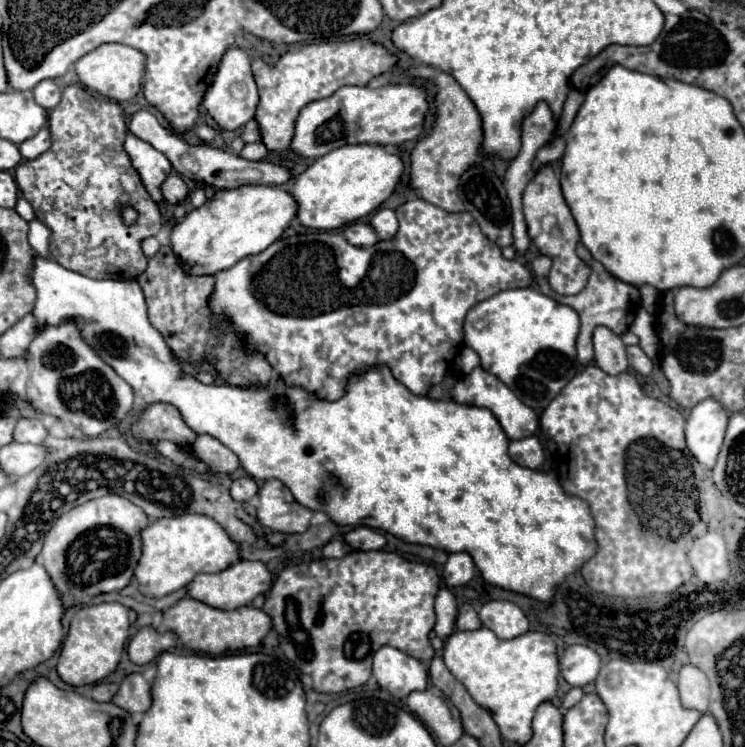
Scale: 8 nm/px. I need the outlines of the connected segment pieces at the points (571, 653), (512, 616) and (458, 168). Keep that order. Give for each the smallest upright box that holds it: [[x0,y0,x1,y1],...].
[[560,644,600,686],[480,600,530,640],[408,66,484,212]]

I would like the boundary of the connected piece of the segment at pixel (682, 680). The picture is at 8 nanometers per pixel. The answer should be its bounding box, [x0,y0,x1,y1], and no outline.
[678,664,710,714]

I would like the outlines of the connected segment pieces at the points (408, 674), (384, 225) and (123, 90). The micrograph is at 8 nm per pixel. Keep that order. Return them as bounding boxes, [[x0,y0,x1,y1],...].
[[374,646,428,698],[370,208,398,240],[76,44,146,102]]

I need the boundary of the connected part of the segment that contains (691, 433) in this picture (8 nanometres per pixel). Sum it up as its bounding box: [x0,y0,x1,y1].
[686,398,728,468]

